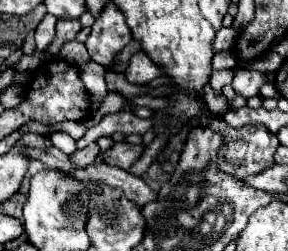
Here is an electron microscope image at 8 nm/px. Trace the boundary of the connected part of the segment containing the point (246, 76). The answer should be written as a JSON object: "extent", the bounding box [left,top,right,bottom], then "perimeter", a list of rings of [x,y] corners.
{"extent":[232,70,266,98],"perimeter":[[[236,70],[234,74],[234,82],[232,82],[232,88],[242,94],[244,98],[250,98],[250,96],[256,96],[260,86],[266,82],[266,74],[262,72],[256,72],[256,70]]]}

